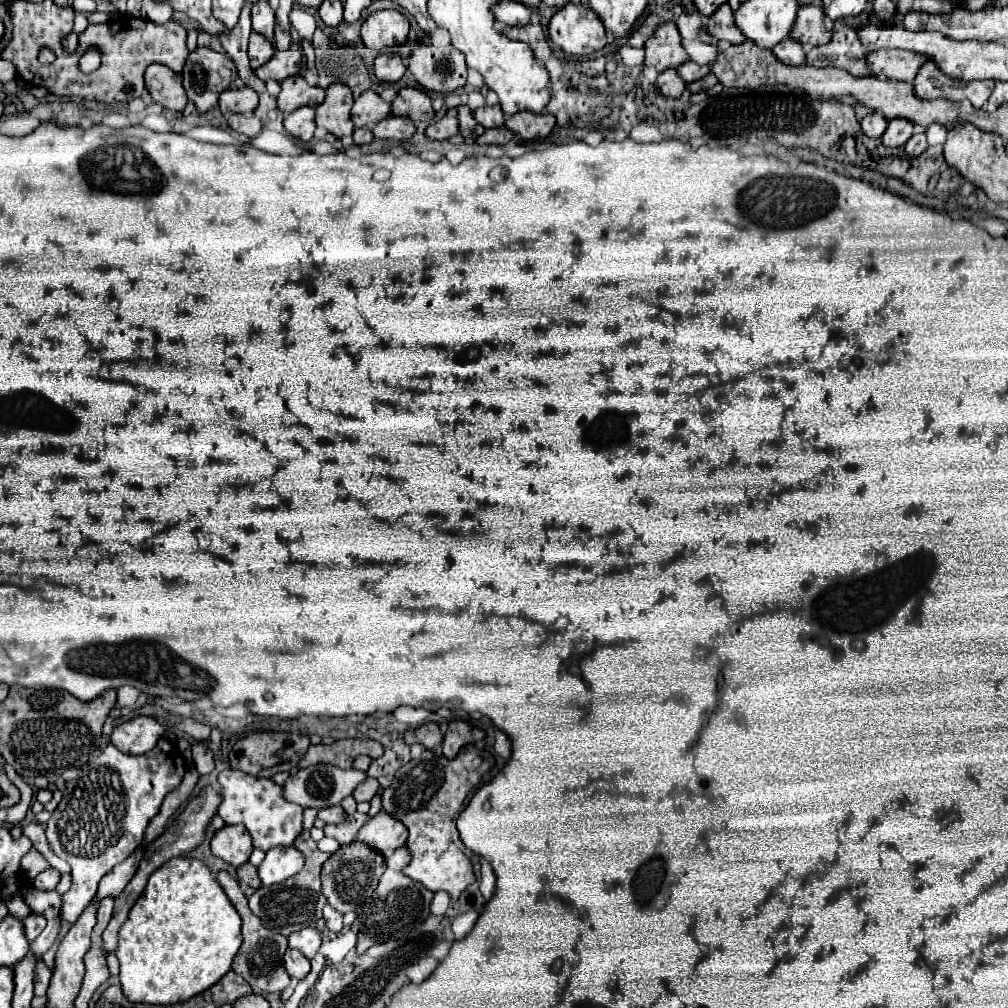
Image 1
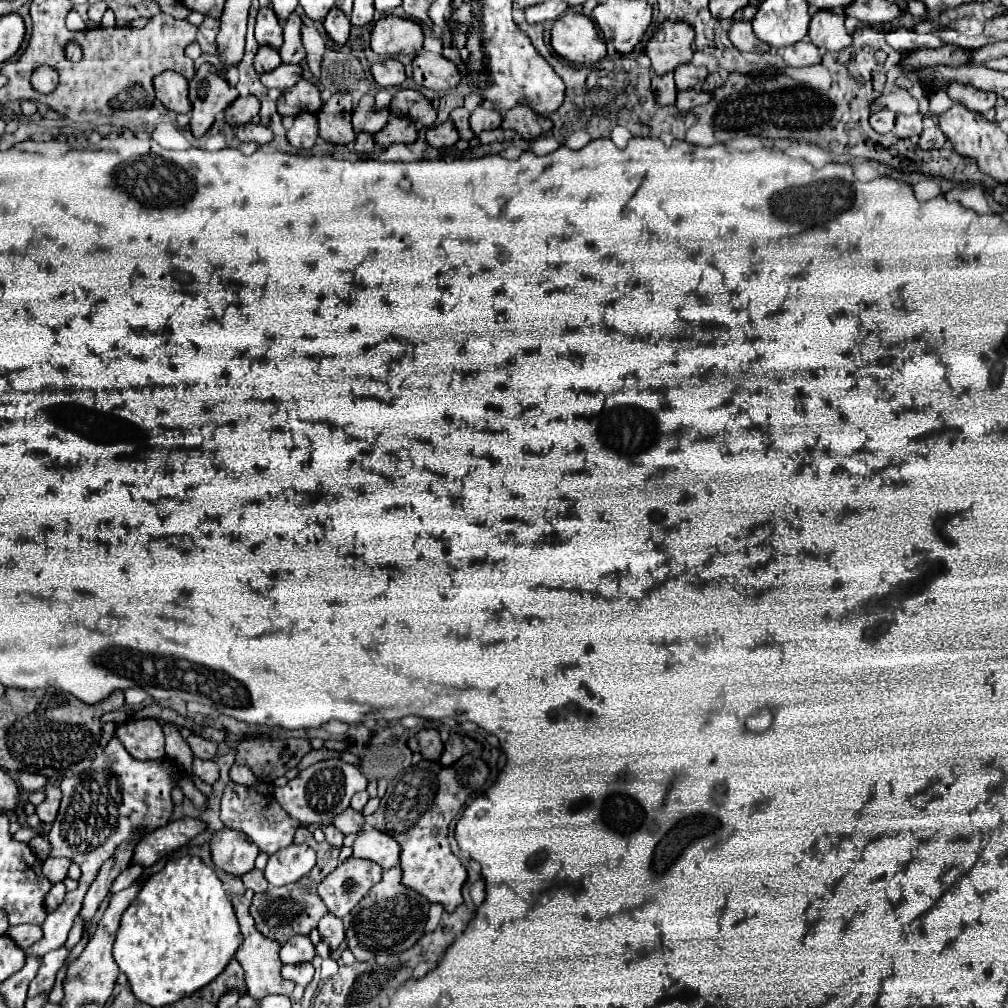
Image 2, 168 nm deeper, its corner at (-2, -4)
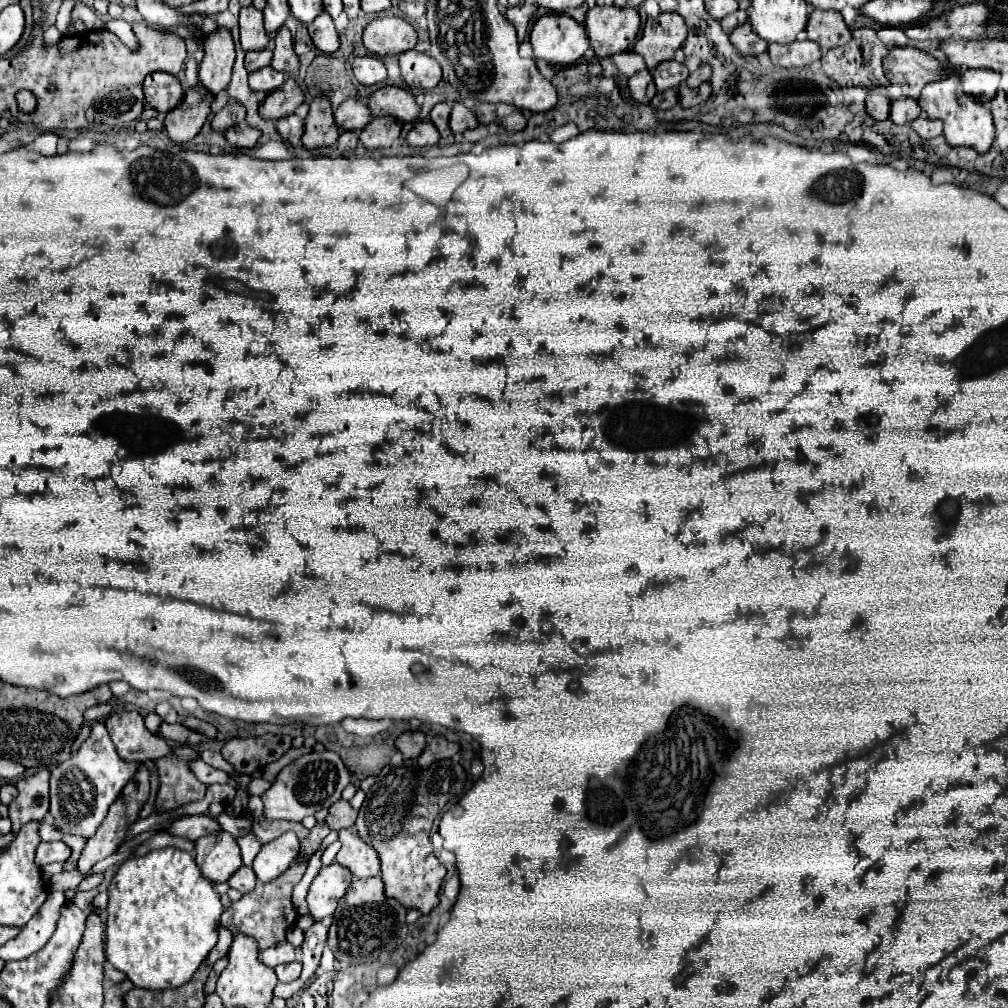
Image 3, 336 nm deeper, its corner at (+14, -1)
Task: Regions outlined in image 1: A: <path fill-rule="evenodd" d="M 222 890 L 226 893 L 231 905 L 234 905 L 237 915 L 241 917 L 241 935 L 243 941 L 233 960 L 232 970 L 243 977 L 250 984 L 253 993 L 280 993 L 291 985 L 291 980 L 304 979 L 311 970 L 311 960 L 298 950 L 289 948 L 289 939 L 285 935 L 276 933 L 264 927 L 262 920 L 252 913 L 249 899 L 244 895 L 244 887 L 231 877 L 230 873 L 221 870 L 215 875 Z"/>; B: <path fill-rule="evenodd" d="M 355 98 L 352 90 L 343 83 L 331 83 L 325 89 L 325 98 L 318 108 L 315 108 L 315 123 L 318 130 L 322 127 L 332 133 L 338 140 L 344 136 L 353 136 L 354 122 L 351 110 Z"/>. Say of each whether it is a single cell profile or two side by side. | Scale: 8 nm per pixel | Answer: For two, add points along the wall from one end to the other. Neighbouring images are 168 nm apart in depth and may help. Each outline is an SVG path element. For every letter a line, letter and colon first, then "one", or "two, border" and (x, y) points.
A: two, border (288, 947), (282, 956), (282, 965), (292, 978)
B: one

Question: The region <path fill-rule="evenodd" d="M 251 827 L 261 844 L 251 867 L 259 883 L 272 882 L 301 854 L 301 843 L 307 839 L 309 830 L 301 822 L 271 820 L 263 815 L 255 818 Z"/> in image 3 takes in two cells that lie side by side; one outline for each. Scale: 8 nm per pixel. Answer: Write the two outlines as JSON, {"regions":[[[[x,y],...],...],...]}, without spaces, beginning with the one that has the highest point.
{"regions":[[[[263,815],[255,818],[251,827],[261,845],[267,844],[267,842],[289,831],[294,832],[300,843],[303,843],[304,839],[307,839],[309,835],[309,830],[301,822],[284,819],[271,820]]],[[[291,831],[261,845],[260,852],[251,866],[257,881],[261,884],[274,881],[290,868],[300,854],[301,843]]]]}

